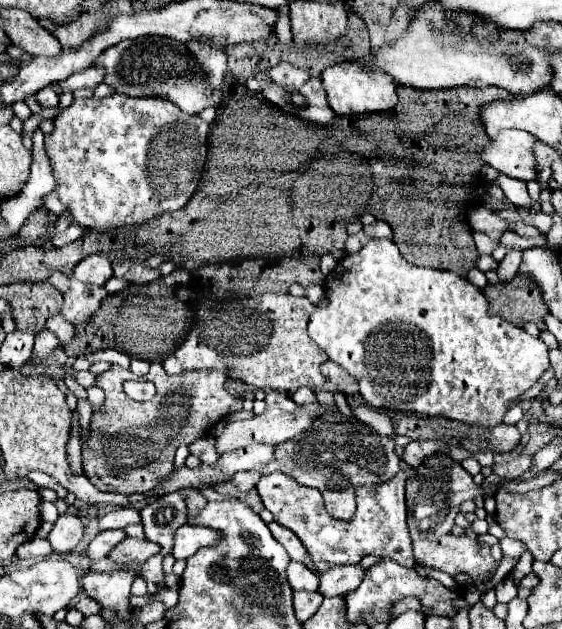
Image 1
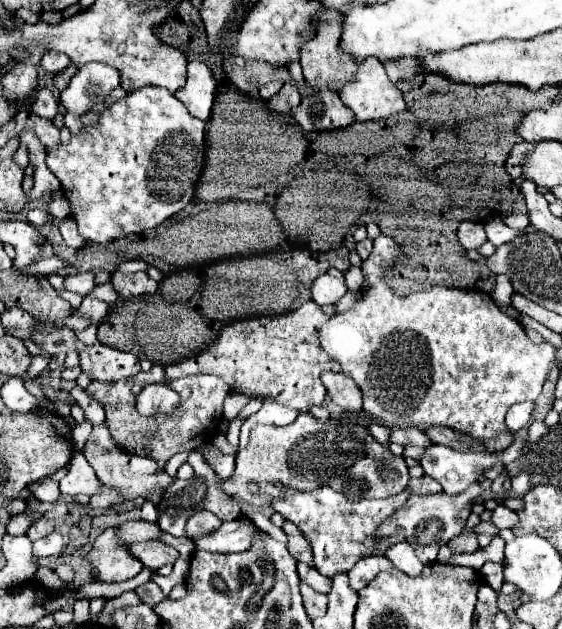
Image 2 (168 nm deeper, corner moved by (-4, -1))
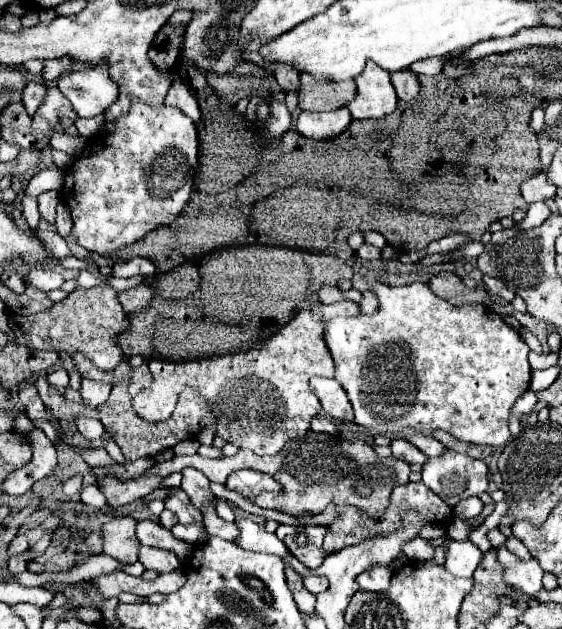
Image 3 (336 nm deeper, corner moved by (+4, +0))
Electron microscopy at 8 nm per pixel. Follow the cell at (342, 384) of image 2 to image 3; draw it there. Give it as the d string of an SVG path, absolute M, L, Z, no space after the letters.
M312 377L310 379L310 389L316 393L316 397L322 403L322 409L328 417L332 419L344 419L352 421L352 407L350 401L346 399L346 391L336 379L326 379L326 377Z

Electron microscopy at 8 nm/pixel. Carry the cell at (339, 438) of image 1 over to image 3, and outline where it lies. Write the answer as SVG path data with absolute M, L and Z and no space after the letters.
M306 431L298 435L298 439L290 439L290 443L286 443L286 447L274 457L256 457L248 449L240 449L234 457L222 459L206 459L200 455L176 455L170 461L154 465L148 473L166 477L174 471L182 471L186 465L202 471L210 481L222 485L226 485L228 475L236 469L262 471L270 475L274 481L278 481L282 485L282 491L274 495L264 495L260 499L260 507L278 507L280 511L286 511L294 517L300 517L302 513L322 513L328 503L344 503L356 505L378 519L382 511L388 507L392 489L398 485L406 485L410 475L410 465L406 461L394 457L378 457L374 447L368 445L364 439L344 439L338 435L314 431Z

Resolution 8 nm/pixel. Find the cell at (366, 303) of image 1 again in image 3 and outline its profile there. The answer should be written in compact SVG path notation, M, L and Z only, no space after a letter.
M382 283L374 285L374 295L378 297L380 307L372 315L356 315L346 319L332 319L324 327L324 341L332 353L334 365L336 365L336 381L346 389L348 399L354 407L354 421L362 425L372 437L374 435L392 435L392 437L404 437L410 433L432 433L434 429L442 429L458 437L460 441L478 443L478 445L490 445L490 447L502 447L510 439L508 431L508 411L512 403L528 389L530 385L530 365L528 365L528 345L522 341L518 333L496 313L492 313L486 305L468 303L468 305L450 305L448 301L436 297L428 285L420 283L420 289L416 285L406 287L388 287Z

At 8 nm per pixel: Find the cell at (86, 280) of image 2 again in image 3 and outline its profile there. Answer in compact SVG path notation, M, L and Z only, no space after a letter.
M34 267L28 277L24 279L24 283L28 285L34 285L42 291L52 291L52 289L58 289L62 287L64 283L64 277L58 269L42 269L42 267Z

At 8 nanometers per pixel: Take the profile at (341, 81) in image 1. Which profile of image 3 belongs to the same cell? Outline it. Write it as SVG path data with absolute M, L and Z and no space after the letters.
M368 61L356 79L356 97L346 105L352 119L380 119L396 109L398 97L390 83L390 73Z

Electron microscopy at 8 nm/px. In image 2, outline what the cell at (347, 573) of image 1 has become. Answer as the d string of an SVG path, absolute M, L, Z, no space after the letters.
M366 556L354 564L354 568L348 572L350 576L350 588L362 590L368 586L380 572L392 572L392 562L386 556Z

